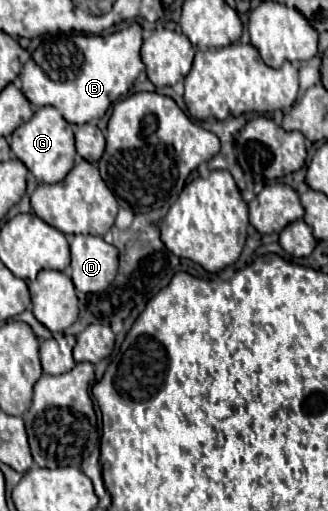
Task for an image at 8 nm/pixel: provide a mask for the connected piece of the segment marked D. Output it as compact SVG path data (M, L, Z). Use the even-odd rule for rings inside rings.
M79 234L71 242L71 280L79 292L103 292L117 274L117 248L101 236Z

